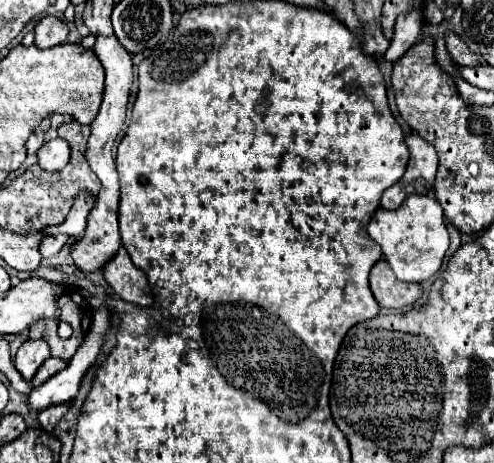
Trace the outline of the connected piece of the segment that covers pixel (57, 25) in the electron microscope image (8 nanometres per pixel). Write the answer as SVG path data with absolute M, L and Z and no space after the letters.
M42 17L34 27L34 45L38 49L48 49L66 43L68 25L58 17Z

